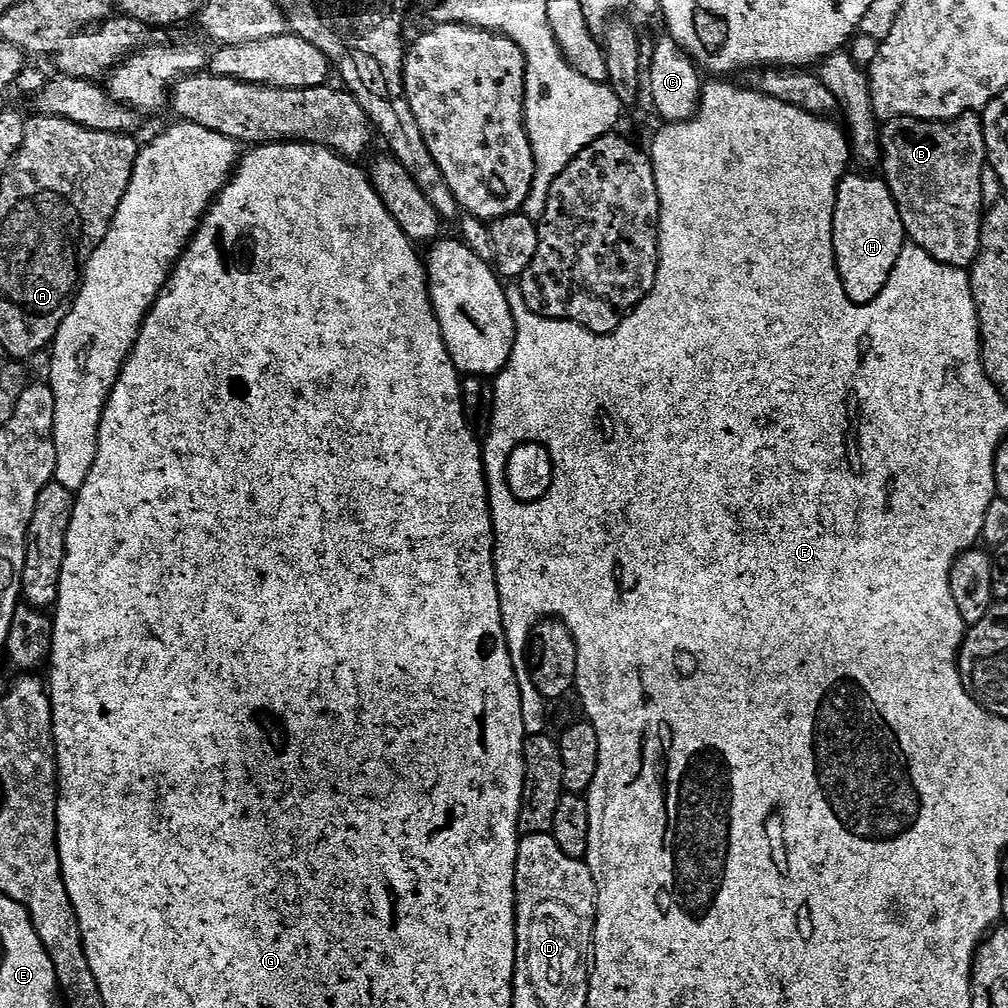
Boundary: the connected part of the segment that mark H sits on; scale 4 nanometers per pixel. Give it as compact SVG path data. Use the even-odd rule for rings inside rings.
M857 173L842 176L836 186L832 237L839 278L846 296L856 305L868 305L894 274L898 255L908 239L888 184L881 177Z

